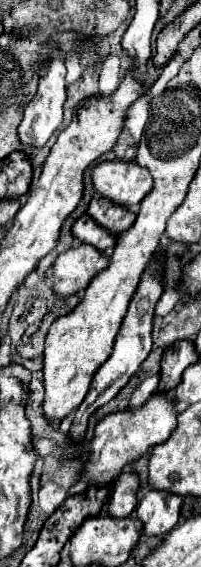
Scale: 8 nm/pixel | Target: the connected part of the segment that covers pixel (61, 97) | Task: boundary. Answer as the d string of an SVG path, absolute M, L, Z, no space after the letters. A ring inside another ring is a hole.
M54 52L54 58L46 70L44 76L40 76L38 82L38 92L32 98L32 102L24 108L24 118L18 126L18 140L24 146L36 146L42 148L48 138L52 136L54 130L58 130L58 126L62 124L62 106L66 100L66 84L64 84L64 76L66 76L66 68L64 68L64 60L60 56L60 52Z

